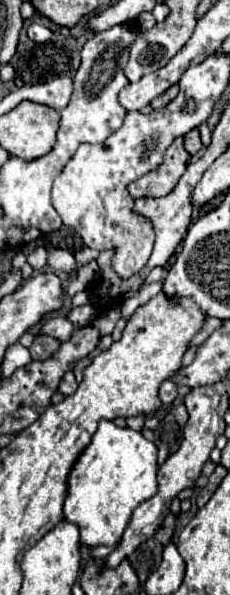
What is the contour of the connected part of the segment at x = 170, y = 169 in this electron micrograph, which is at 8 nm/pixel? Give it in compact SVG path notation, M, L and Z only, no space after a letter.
M177 137L169 149L165 151L163 163L149 171L147 175L139 177L137 181L127 185L127 191L133 199L139 197L165 197L179 181L179 177L185 173L185 163L191 155L183 149L183 139Z

